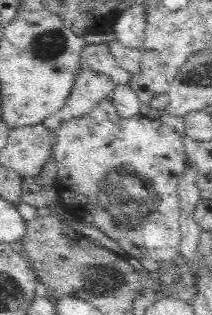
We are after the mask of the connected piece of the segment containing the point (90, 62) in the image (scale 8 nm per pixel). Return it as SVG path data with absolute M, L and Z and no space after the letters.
M107 44L87 45L83 47L83 53L81 53L79 62L82 68L91 68L93 71L107 74L116 84L123 85L130 82L130 73L125 71L116 61L115 57L109 51Z

